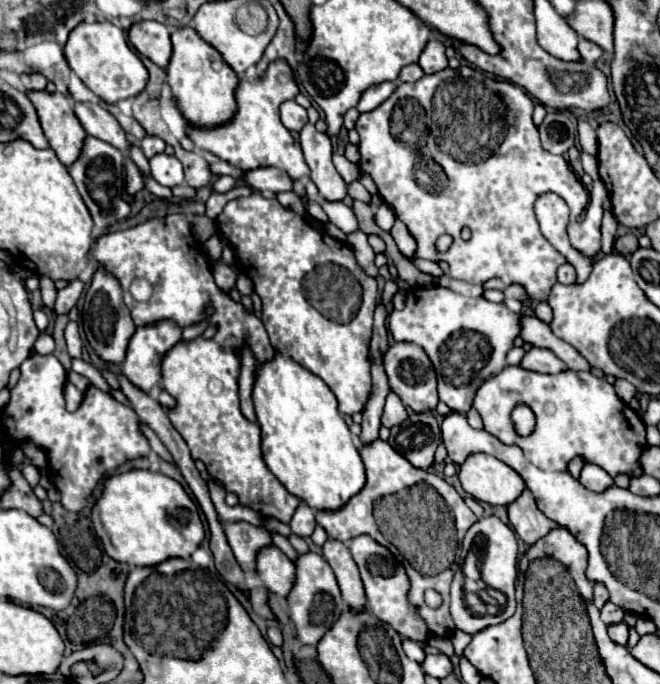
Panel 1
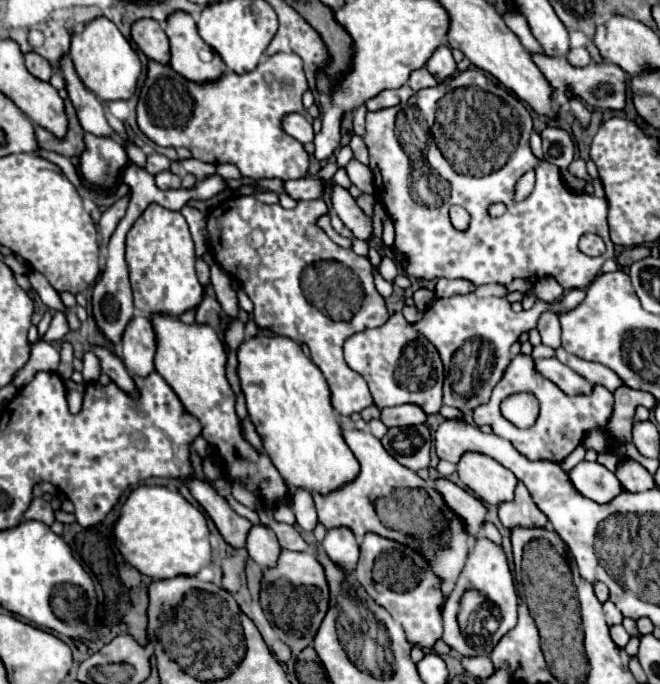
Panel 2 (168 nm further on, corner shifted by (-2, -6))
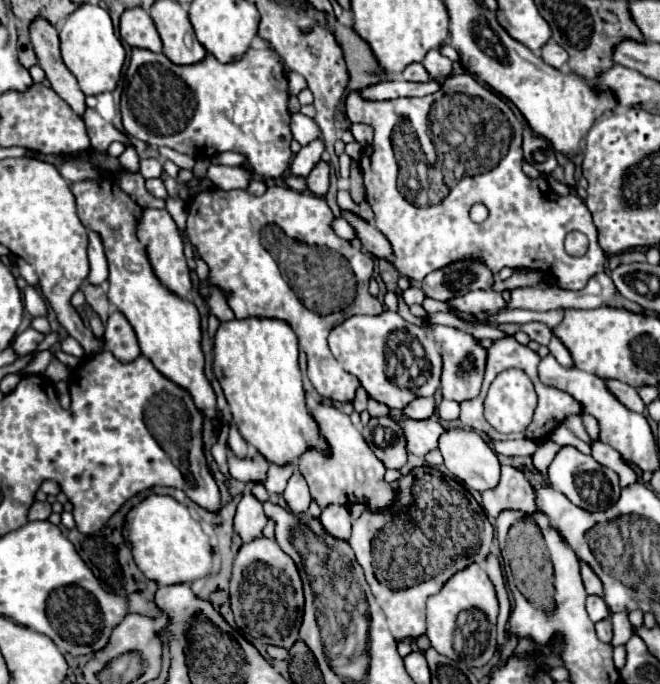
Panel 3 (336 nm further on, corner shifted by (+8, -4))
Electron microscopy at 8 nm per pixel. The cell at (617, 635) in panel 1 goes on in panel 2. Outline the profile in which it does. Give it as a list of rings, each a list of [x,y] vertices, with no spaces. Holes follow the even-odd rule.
[[[622,624],[610,626],[610,636],[612,636],[612,640],[616,642],[616,646],[620,646],[620,648],[624,648],[624,646],[628,644],[628,640],[630,640],[630,636],[628,636],[628,632],[624,630]]]

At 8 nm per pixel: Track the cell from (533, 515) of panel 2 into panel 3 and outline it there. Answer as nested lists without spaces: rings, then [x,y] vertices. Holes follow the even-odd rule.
[[[502,466],[502,478],[498,488],[482,494],[482,506],[488,516],[496,518],[502,510],[518,510],[524,514],[536,512],[534,490],[522,472],[514,466]]]

